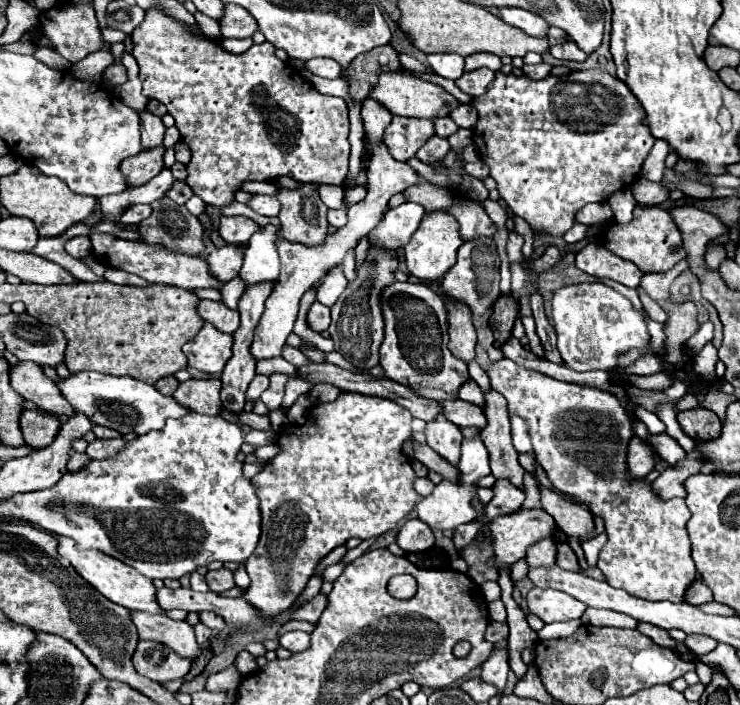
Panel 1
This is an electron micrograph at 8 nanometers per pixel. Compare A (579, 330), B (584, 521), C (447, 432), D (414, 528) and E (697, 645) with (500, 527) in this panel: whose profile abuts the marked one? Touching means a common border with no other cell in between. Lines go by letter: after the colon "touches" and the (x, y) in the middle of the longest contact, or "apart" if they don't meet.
A: apart
B: touches (550, 516)
C: apart
D: apart
E: apart

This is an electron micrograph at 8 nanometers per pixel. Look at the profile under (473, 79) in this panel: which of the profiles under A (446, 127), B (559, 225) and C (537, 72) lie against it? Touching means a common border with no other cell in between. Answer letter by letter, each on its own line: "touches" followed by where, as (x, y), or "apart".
A: apart
B: touches (488, 87)
C: apart

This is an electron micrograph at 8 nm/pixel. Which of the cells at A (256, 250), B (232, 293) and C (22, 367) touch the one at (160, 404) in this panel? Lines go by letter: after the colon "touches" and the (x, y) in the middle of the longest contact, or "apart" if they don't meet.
A: apart
B: apart
C: touches (65, 398)

